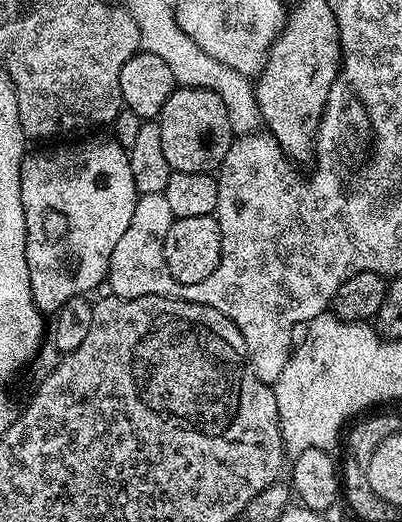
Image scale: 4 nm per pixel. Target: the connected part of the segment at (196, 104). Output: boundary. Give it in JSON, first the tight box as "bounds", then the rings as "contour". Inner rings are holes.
{"bounds":[157,86,233,173],"contour":[[[176,86],[175,92],[165,101],[157,120],[161,129],[161,150],[165,152],[165,161],[169,161],[172,171],[181,173],[215,173],[225,161],[225,153],[229,153],[233,132],[229,125],[229,109],[225,109],[225,101],[217,97],[207,87]]]}

